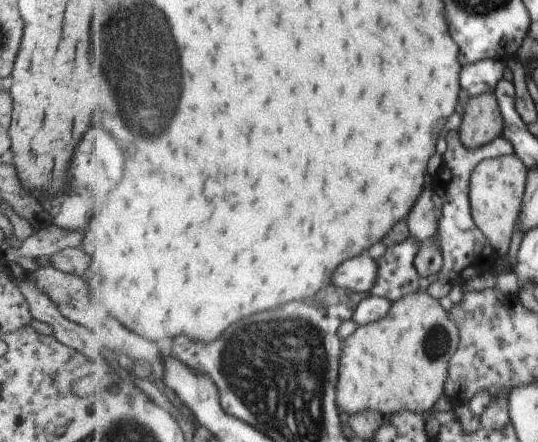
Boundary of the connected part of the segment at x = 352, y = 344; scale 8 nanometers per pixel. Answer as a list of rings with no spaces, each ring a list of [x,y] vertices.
[[[428,292],[410,293],[406,295],[400,301],[393,303],[393,309],[386,315],[384,319],[370,323],[369,325],[362,325],[359,329],[350,335],[346,339],[346,343],[343,343],[343,357],[340,359],[340,370],[339,370],[339,388],[337,389],[337,403],[340,409],[344,411],[348,416],[356,415],[356,413],[364,413],[367,411],[380,411],[384,417],[388,415],[394,415],[394,413],[402,413],[407,411],[414,411],[422,413],[425,411],[432,410],[432,407],[436,405],[436,401],[445,395],[445,386],[447,380],[450,378],[450,362],[457,353],[460,344],[460,331],[459,326],[456,325],[451,319],[451,315],[442,307],[442,303],[432,297]]]

